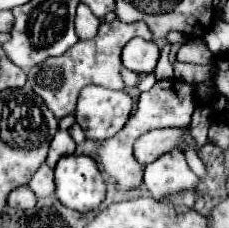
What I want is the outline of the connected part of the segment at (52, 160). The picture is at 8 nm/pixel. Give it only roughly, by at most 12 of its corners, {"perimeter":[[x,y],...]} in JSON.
{"perimeter":[[57,131],[49,145],[47,165],[55,167],[65,155],[75,153],[67,131]]}

